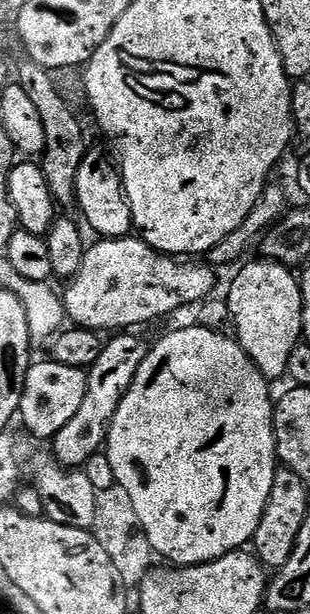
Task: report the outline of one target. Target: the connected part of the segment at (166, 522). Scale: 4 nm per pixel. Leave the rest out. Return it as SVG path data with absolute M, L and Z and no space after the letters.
M197 324L186 326L183 330L174 330L166 334L158 343L151 345L146 351L144 364L140 364L140 372L136 372L136 380L132 380L132 388L124 396L120 408L116 408L116 416L110 425L110 435L106 437L104 454L111 462L117 485L128 492L128 497L136 507L136 516L140 516L140 524L148 536L148 544L160 559L167 558L167 563L175 567L199 566L205 562L216 560L225 554L232 554L243 549L242 546L251 541L260 524L260 516L268 504L268 492L272 492L272 480L278 462L278 449L274 443L274 403L270 398L271 383L263 376L256 364L242 351L242 345L224 334L210 331Z

